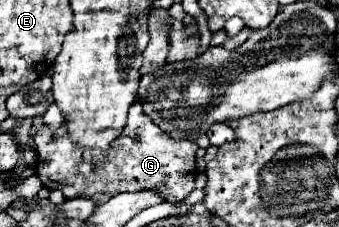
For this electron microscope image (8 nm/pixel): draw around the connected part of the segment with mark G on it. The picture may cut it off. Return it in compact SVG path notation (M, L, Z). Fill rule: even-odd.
M133 103L133 107L129 108L127 124L135 124L135 127L139 125L139 135L135 135L135 131L129 131L127 125L123 131L123 139L117 139L109 151L79 149L69 139L65 125L61 125L57 131L51 131L43 125L41 131L35 133L39 159L35 169L37 177L47 189L59 189L67 199L87 197L93 199L97 205L105 203L117 193L145 189L155 189L165 201L171 201L173 205L181 203L195 189L197 171L195 167L191 167L191 171L179 171L177 147L181 147L181 143L191 141L171 139L149 117L143 115L139 103Z

